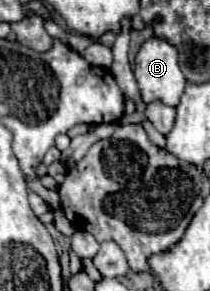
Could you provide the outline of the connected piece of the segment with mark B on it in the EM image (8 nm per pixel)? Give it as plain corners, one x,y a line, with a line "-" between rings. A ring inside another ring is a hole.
150,38
142,44
134,76
144,104
158,100
166,106
176,106
180,102
186,80
178,68
178,52
166,40

